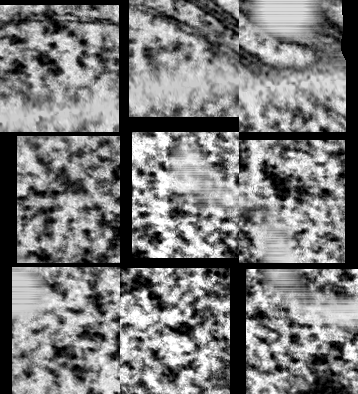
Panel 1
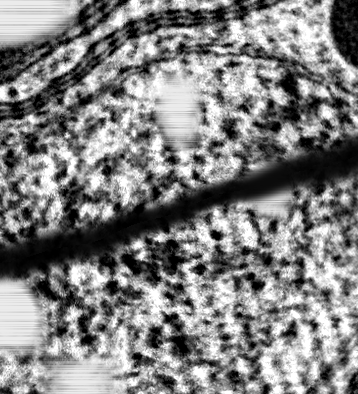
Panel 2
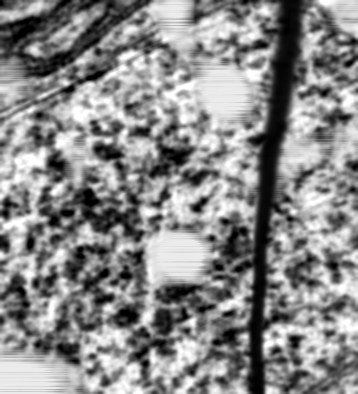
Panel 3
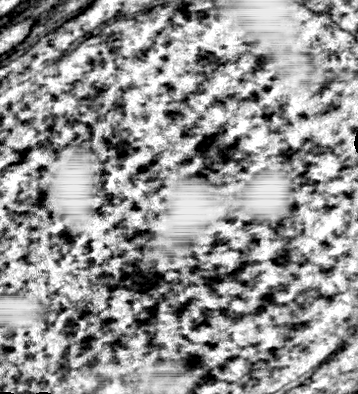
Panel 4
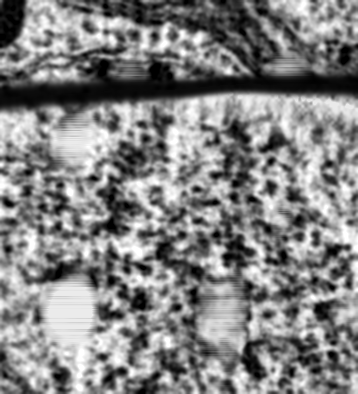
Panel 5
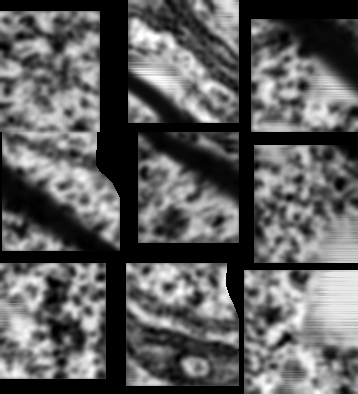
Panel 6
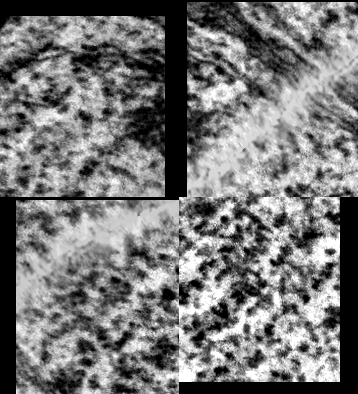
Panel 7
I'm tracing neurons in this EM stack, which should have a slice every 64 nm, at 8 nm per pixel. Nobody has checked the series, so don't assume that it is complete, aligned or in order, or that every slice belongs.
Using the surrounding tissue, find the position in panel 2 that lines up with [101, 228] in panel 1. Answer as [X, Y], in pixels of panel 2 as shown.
[213, 221]

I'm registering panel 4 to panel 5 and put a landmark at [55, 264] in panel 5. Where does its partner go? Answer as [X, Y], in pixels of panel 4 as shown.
[290, 255]

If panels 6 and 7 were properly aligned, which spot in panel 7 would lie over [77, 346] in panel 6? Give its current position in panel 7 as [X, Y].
[206, 351]

